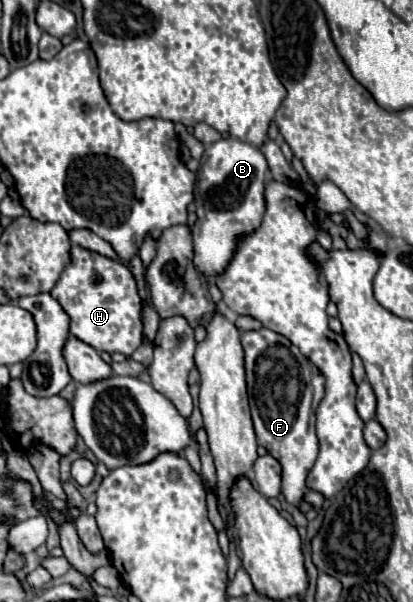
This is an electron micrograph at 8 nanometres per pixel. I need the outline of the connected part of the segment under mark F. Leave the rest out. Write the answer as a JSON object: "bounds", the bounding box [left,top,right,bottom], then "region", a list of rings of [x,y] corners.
{"bounds":[241,327,325,507],"region":[[[265,327],[241,333],[241,345],[245,351],[247,391],[257,441],[283,467],[285,501],[299,507],[309,491],[309,487],[305,487],[305,475],[309,475],[309,467],[313,467],[313,459],[317,459],[315,413],[325,397],[325,377],[289,339]]]}

